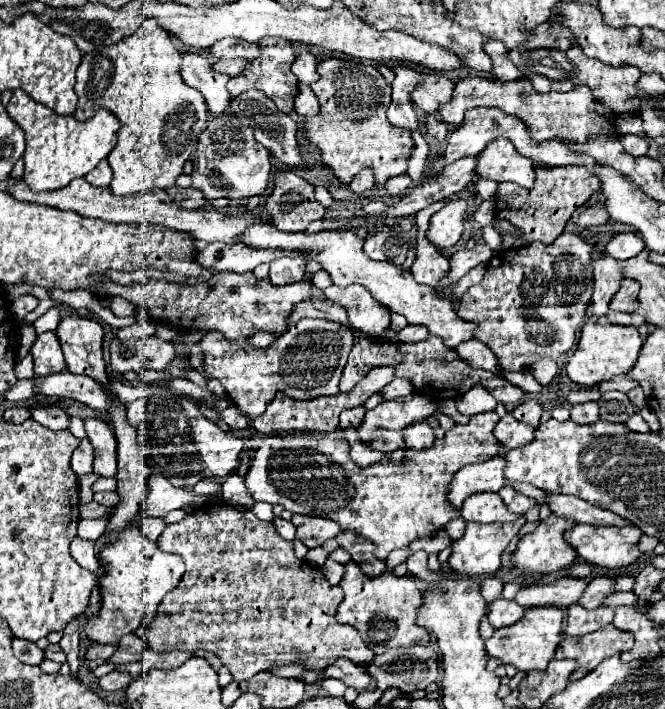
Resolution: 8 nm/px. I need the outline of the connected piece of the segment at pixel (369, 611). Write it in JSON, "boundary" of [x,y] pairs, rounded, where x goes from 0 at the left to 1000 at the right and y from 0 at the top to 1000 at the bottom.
{"boundary":[[[526,793],[520,795],[520,810],[511,821],[511,829],[517,832],[517,846],[508,855],[505,874],[535,886],[562,922],[571,925],[589,914],[623,908],[641,911],[647,906],[647,894],[626,880],[635,835],[620,812],[595,815],[589,807],[577,807],[568,815],[553,815],[544,810],[538,795]]]}

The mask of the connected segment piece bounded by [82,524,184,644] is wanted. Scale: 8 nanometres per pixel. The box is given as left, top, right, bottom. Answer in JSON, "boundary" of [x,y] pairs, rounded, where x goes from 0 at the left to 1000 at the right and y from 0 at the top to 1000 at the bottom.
{"boundary":[[[192,739],[177,762],[153,776],[159,810],[153,818],[156,855],[144,874],[126,874],[126,891],[147,908],[177,908],[183,897],[205,891],[211,880],[223,880],[238,860],[244,843],[271,824],[277,793],[265,781],[244,779],[232,764],[214,756],[205,739]]]}

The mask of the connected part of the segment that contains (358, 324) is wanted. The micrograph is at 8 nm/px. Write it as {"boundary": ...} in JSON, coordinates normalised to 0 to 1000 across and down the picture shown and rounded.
{"boundary":[[[499,401],[487,409],[487,417],[517,432],[529,463],[538,463],[553,474],[574,471],[586,463],[586,437],[571,432],[571,426],[562,423],[559,415],[541,401],[529,401],[523,406]]]}

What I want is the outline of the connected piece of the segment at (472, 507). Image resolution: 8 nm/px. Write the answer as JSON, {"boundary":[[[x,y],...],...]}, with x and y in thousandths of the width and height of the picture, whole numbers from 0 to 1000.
{"boundary":[[[728,694],[728,697],[707,700],[704,705],[698,705],[692,725],[701,736],[722,736],[722,739],[773,736],[776,731],[782,731],[779,725],[764,722],[761,711],[743,694]]]}

